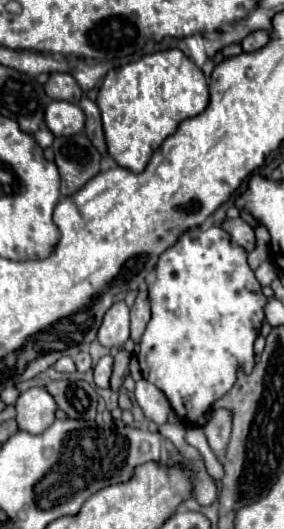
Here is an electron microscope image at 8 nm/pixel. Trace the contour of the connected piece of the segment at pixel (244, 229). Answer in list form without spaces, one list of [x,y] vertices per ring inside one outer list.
[[[228,218],[220,224],[220,228],[230,234],[232,244],[242,246],[246,252],[254,248],[254,230],[242,218]]]

